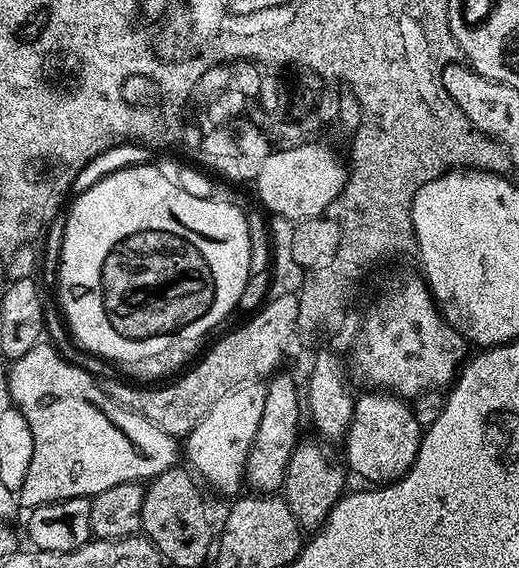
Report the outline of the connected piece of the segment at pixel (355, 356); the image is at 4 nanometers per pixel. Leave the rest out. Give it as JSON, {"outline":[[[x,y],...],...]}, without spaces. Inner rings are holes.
{"outline":[[[423,277],[396,278],[369,304],[368,311],[364,314],[364,323],[352,342],[352,355],[347,355],[346,370],[357,387],[383,388],[389,394],[413,400],[427,390],[443,391],[451,387],[461,366],[466,362],[464,346],[466,347],[466,339],[444,319]]]}

